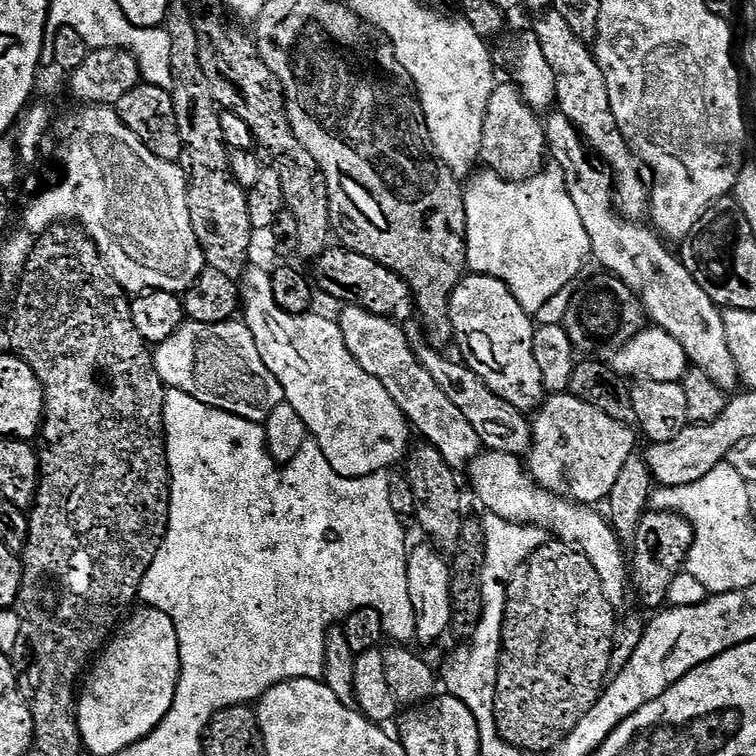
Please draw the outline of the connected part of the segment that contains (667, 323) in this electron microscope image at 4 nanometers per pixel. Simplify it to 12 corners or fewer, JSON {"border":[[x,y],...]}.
{"border":[[544,120],[591,259],[636,292],[722,391],[741,387],[724,312],[651,227],[617,212],[608,165]]}

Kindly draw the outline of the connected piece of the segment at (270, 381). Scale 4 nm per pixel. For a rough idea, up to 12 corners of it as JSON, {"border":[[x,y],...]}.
{"border":[[243,319],[155,345],[169,389],[263,422],[285,403]]}

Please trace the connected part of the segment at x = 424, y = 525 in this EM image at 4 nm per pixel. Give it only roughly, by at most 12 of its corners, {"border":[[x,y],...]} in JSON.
{"border":[[435,446],[408,452],[415,522],[445,554],[460,542],[457,469]]}

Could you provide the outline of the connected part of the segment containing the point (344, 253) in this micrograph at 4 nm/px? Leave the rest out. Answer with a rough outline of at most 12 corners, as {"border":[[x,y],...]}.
{"border":[[343,246],[315,261],[315,287],[393,322],[417,315],[394,270]]}

